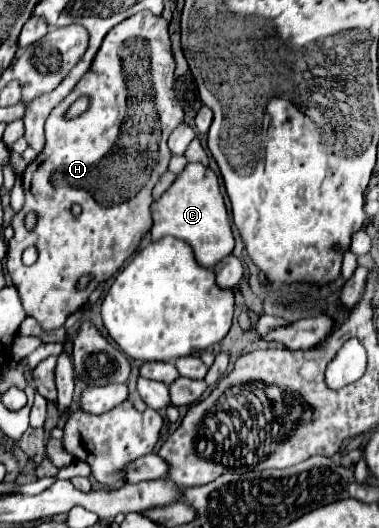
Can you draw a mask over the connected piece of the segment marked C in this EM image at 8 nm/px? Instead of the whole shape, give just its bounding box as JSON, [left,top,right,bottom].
[151,164,235,268]

